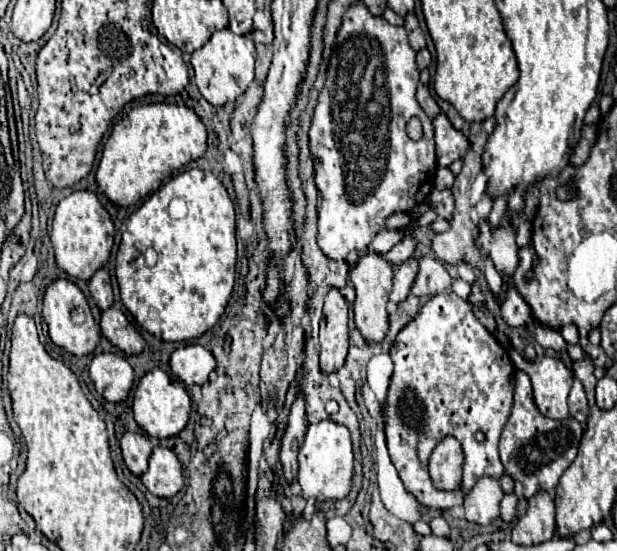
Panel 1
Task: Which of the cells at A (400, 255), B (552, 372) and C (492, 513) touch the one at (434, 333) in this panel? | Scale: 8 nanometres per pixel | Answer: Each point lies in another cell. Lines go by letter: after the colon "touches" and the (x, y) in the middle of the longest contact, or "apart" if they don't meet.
A: apart
B: touches (511, 359)
C: touches (475, 484)

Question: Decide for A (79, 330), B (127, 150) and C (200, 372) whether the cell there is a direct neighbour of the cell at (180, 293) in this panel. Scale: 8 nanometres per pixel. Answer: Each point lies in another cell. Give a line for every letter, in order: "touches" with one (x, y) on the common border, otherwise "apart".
A: apart
B: touches (161, 184)
C: touches (183, 343)

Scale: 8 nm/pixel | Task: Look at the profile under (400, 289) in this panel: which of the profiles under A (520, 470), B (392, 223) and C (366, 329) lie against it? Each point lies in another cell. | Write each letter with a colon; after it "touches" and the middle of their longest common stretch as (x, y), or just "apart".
A: apart
B: apart
C: touches (392, 283)

